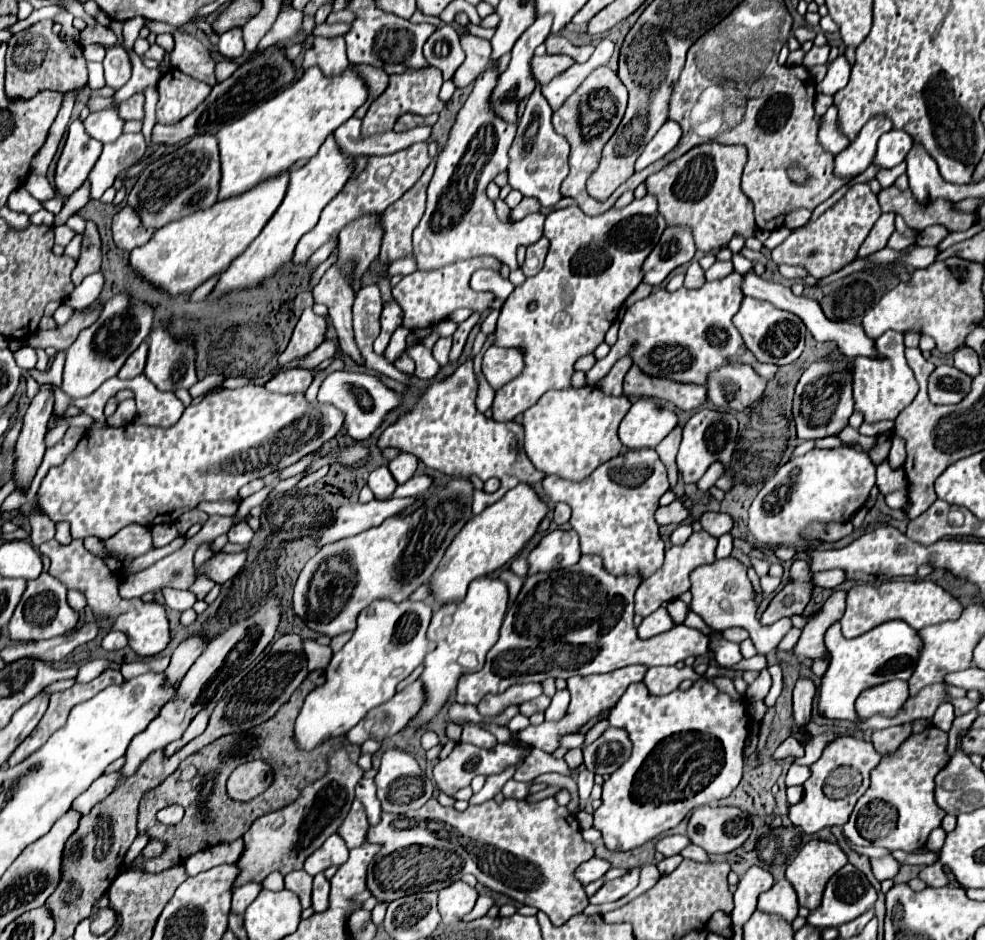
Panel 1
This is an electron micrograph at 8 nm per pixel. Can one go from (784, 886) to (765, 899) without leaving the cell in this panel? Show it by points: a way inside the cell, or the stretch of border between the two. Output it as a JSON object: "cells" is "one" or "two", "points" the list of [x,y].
{"cells":"one","points":[[774,892]]}

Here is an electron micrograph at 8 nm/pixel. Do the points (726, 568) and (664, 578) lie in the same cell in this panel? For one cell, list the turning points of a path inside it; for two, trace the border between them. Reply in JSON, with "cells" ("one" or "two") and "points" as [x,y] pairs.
{"cells":"two","points":[[690,591],[690,574],[697,567],[700,567],[701,565],[708,565],[714,563],[716,560]]}

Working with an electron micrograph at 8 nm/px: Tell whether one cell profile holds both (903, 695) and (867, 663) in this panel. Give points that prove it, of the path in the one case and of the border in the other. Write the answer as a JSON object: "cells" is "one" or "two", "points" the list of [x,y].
{"cells":"two","points":[[859,719],[855,703],[859,695],[863,694],[863,691],[887,683],[887,681],[908,680]]}

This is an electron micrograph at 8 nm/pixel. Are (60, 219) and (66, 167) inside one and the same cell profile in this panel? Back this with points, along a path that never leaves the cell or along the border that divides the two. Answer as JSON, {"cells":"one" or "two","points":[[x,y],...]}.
{"cells":"two","points":[[55,216],[62,210],[66,200],[88,179]]}

